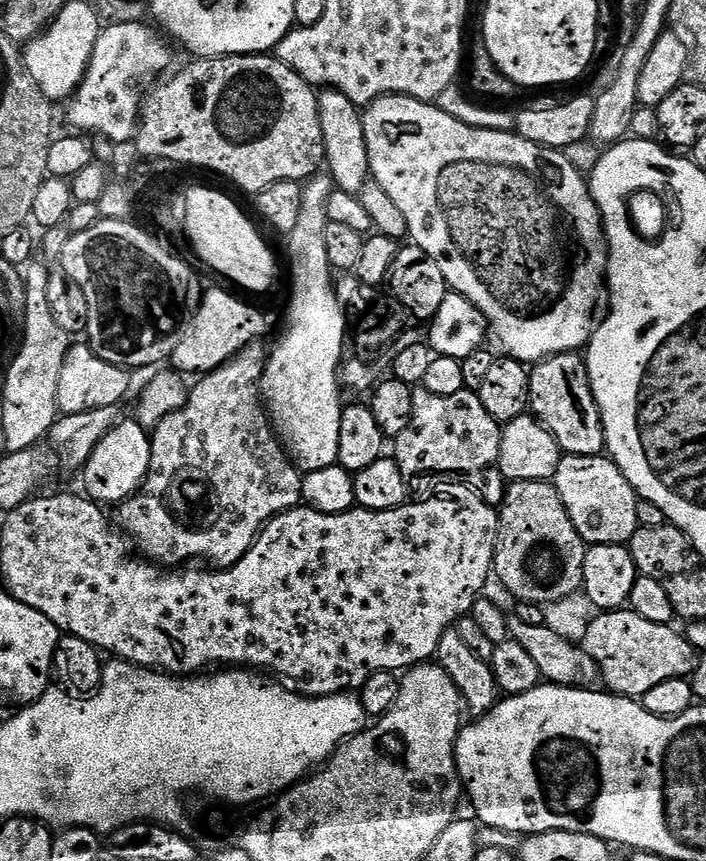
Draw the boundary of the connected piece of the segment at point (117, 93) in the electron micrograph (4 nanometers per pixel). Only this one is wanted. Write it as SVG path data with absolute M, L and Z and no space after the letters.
M144 22L108 24L101 31L82 82L66 104L68 124L72 127L69 129L84 134L93 132L93 137L111 140L116 146L127 140L129 143L135 137L142 97L146 92L144 84L151 85L157 79L156 72L169 71L168 48L156 37L157 29L146 25Z

